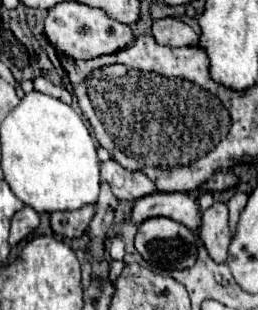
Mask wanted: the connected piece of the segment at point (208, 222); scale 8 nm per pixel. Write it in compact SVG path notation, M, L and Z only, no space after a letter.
M215 203L201 213L201 225L197 229L209 257L217 263L225 263L231 233L227 227L227 207L225 203Z

